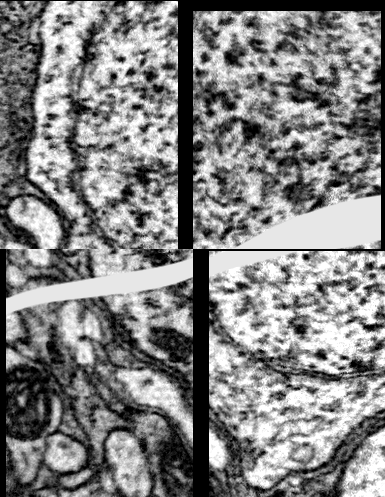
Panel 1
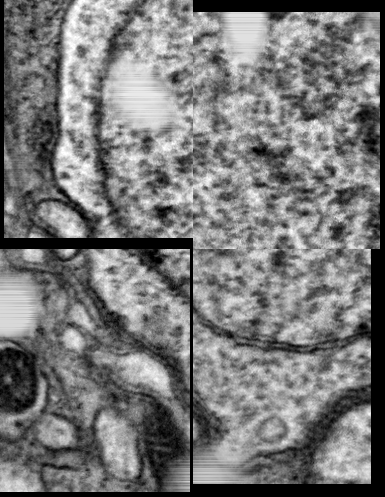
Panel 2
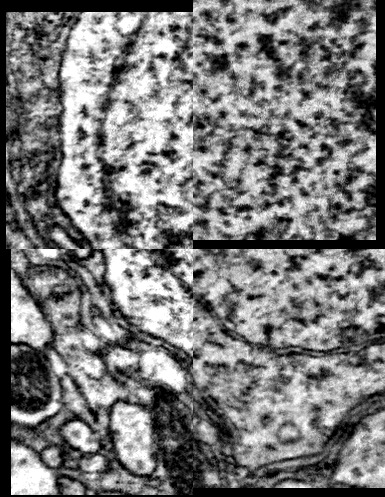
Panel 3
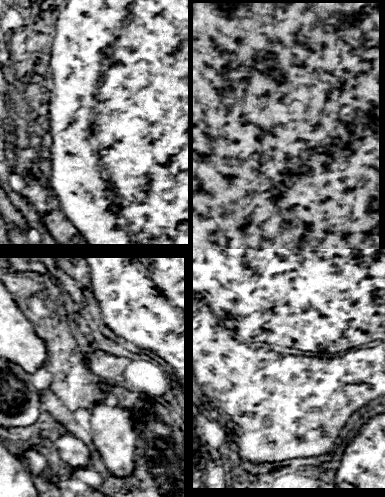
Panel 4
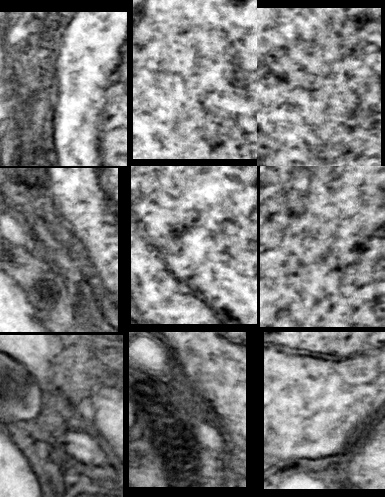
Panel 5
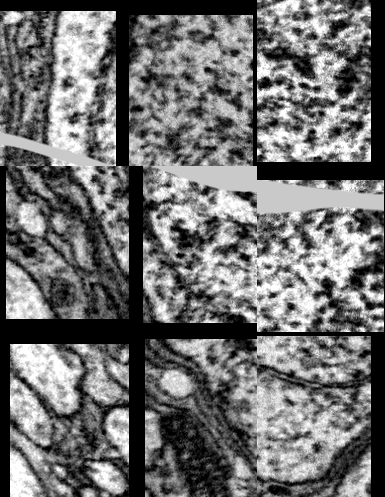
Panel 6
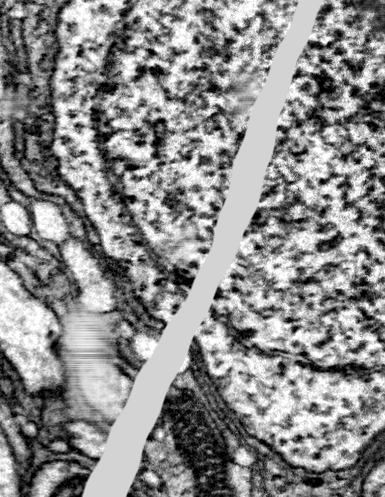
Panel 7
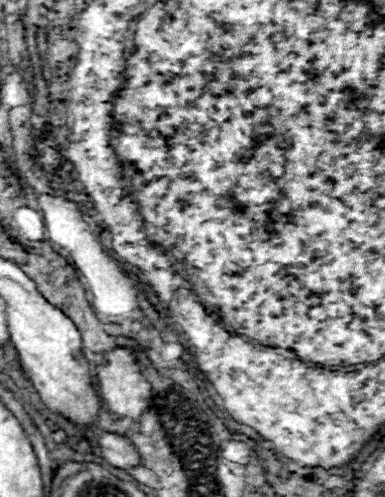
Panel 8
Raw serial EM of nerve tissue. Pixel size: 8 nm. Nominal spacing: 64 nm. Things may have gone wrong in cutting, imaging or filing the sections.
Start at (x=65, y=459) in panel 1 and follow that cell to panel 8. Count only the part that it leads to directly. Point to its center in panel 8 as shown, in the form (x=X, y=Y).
(x=116, y=449)

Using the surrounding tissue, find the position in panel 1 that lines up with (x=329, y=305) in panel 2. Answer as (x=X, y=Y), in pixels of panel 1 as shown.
(x=368, y=341)

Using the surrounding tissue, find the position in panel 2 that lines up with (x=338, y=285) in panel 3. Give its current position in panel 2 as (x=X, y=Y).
(x=323, y=280)

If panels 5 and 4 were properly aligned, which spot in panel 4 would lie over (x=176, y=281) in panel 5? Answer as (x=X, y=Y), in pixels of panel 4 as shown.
(x=165, y=298)

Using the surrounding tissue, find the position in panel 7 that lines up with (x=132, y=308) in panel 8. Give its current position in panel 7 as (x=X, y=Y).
(x=115, y=301)

